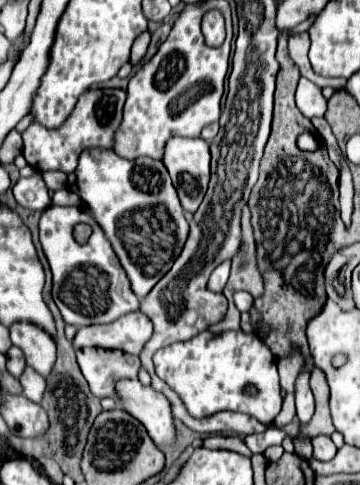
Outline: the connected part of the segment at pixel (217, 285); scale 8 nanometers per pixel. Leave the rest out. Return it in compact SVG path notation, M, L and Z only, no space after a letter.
M223 261L221 265L215 267L215 271L211 273L211 279L209 279L211 291L223 291L223 287L229 279L229 269L231 269L231 261Z

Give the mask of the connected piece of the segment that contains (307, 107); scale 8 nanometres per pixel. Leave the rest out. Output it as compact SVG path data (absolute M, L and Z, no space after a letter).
M299 79L299 87L297 87L297 107L305 117L323 117L323 95L321 89L311 83L309 79Z

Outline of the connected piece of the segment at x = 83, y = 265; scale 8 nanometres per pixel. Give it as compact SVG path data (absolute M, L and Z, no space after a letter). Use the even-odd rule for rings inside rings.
M47 207L39 221L39 243L53 273L53 301L67 325L87 327L95 323L111 323L125 313L137 311L139 299L131 291L111 243L103 229L95 227L93 219L79 207ZM77 223L93 225L93 233L85 245L79 245L73 237L73 225Z

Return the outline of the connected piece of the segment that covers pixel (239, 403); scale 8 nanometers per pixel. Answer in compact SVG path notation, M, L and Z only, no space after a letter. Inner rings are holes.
M209 331L199 333L195 339L183 341L183 343L173 343L169 347L159 349L153 355L155 371L157 375L181 397L187 413L195 419L209 417L217 411L239 411L245 415L251 415L259 419L261 423L269 425L277 413L281 411L281 395L279 395L279 375L277 375L277 365L275 357L269 351L269 347L259 341L255 333L243 333L243 331L223 331L219 335L213 335ZM247 385L253 385L257 391L255 395L245 393Z

